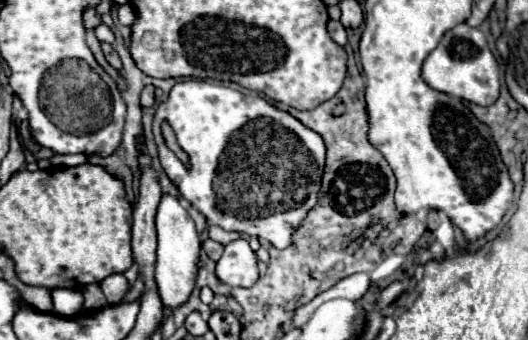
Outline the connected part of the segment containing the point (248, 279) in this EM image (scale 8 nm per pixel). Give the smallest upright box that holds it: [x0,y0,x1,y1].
[216,239,258,287]

